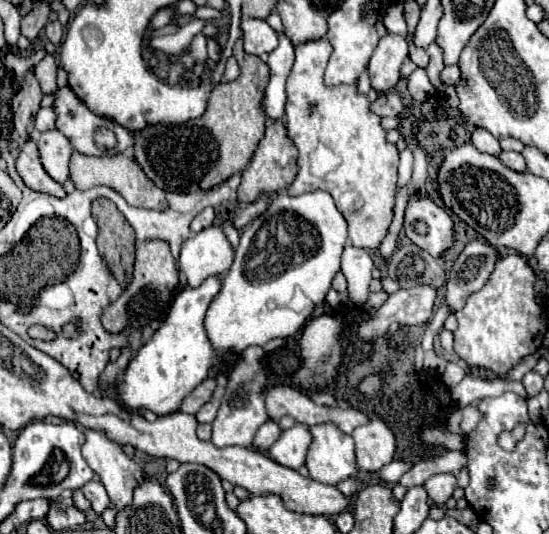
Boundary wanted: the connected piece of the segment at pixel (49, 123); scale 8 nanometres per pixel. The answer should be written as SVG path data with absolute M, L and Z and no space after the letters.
M39 108L37 116L35 116L35 128L39 132L45 132L45 130L53 130L55 128L55 112L51 108Z

